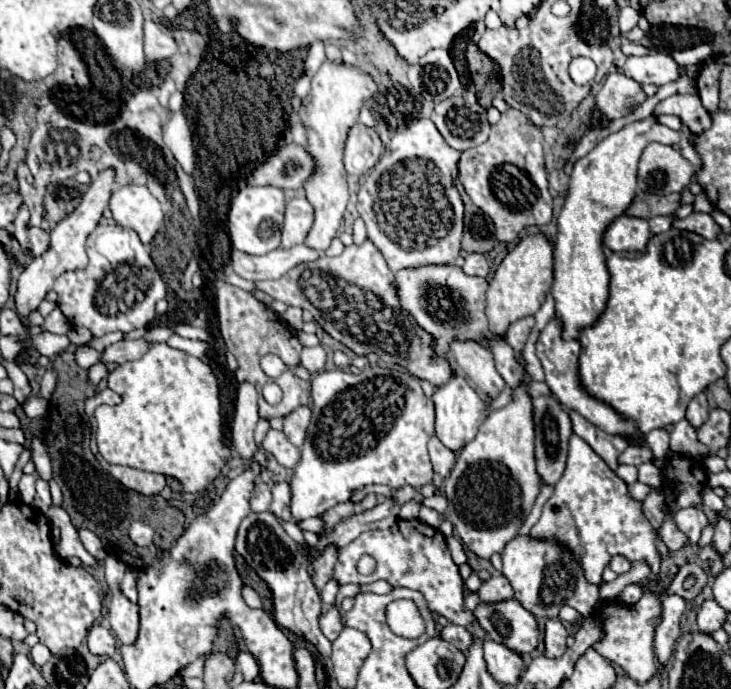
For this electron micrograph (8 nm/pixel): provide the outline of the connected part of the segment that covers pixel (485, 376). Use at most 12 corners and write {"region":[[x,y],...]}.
{"region":[[453,338],[457,370],[489,398],[505,388],[493,354],[479,342]]}

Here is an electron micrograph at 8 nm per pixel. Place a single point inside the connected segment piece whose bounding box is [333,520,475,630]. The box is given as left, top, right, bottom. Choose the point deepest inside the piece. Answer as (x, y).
(411, 554)

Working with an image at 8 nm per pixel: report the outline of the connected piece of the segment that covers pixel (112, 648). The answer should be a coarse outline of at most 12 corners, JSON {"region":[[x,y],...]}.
{"region":[[109,628],[89,630],[89,650],[99,656],[117,652],[115,634]]}

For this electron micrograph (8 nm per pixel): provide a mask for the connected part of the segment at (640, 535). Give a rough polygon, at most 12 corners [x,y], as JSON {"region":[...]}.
{"region":[[579,436],[531,538],[589,584],[621,554],[659,582],[653,526]]}

